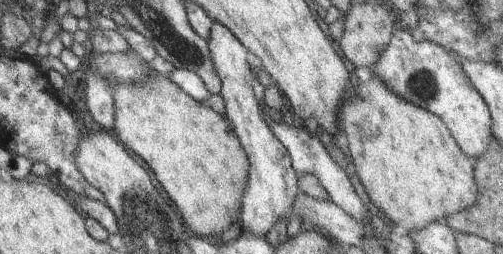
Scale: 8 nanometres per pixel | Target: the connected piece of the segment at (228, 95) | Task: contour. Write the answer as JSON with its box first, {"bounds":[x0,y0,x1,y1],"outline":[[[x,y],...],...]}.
{"bounds":[207,21,299,237],"outline":[[[217,21],[212,22],[207,42],[214,69],[221,79],[220,94],[225,101],[225,116],[250,163],[250,173],[246,179],[246,191],[242,195],[240,210],[241,232],[266,237],[276,222],[285,219],[288,223],[294,213],[294,197],[299,192],[297,173],[292,167],[287,149],[276,139],[276,135],[262,117],[260,101],[256,100],[252,91],[255,77],[249,62],[249,59],[252,59],[249,51],[234,37],[234,33],[228,27]]]}

